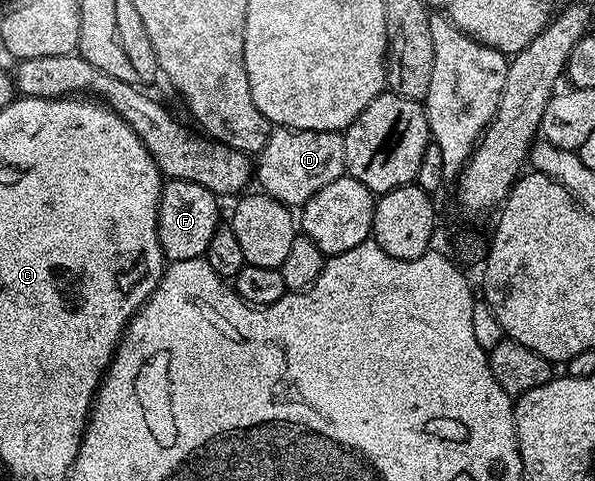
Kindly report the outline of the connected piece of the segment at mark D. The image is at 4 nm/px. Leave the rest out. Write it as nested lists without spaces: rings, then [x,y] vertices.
[[[272,128],[265,147],[257,154],[257,185],[262,192],[288,207],[302,207],[325,183],[344,176],[345,143],[339,131]]]

